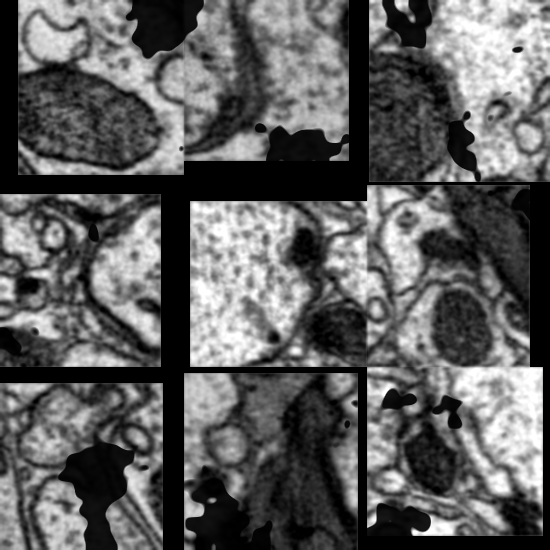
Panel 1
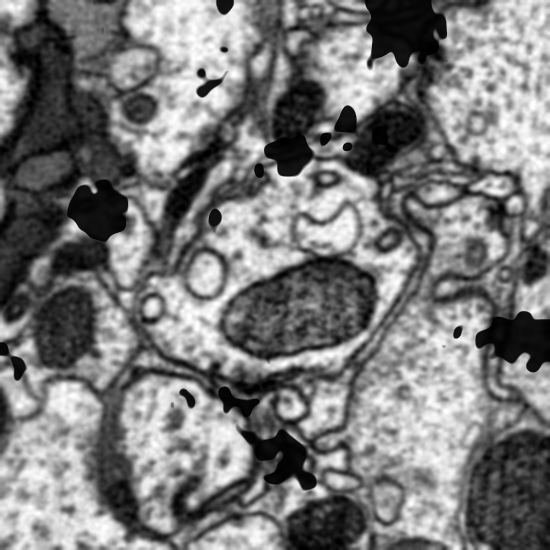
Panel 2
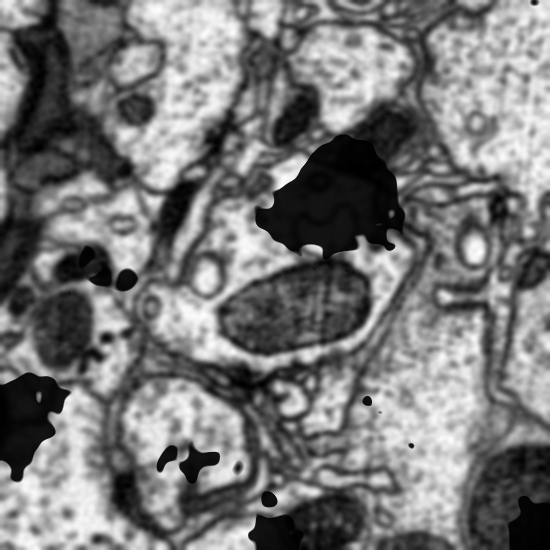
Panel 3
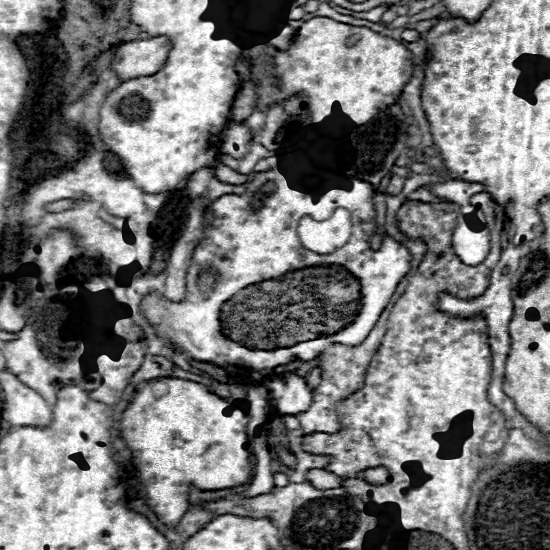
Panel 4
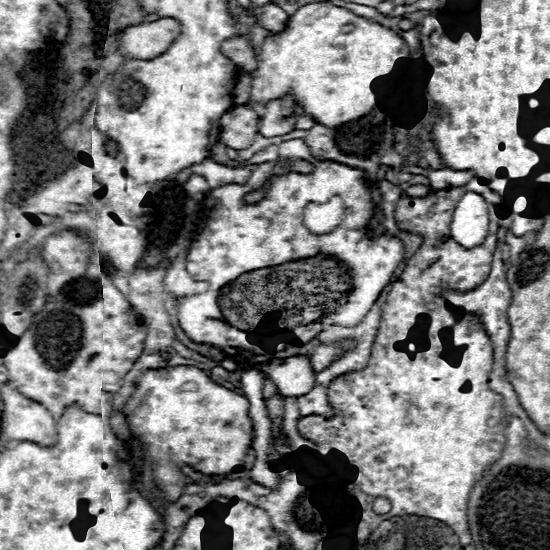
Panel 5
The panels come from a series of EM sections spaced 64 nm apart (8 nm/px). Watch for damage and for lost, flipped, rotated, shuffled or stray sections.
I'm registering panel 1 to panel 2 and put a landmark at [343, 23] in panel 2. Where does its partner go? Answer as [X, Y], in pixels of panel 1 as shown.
[381, 375]

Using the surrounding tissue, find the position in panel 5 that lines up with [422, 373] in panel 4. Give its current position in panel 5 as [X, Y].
[421, 360]

